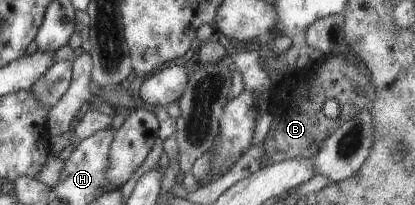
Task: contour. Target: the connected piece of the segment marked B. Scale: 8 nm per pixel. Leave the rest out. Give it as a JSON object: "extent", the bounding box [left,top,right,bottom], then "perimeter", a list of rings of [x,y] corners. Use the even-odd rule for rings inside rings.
{"extent":[259,48,371,167],"perimeter":[[[345,48],[345,55],[335,50],[333,56],[325,55],[323,61],[313,66],[295,67],[292,71],[281,76],[278,83],[271,85],[268,92],[269,114],[273,114],[268,132],[261,144],[263,147],[263,159],[259,167],[271,165],[286,159],[313,158],[320,148],[321,142],[337,129],[339,123],[351,119],[360,118],[360,109],[368,108],[366,96],[367,83],[371,78],[359,57]],[[346,51],[348,58],[356,61],[354,65],[345,61]],[[326,99],[335,99],[340,107],[340,113],[336,119],[325,117],[321,112],[321,105]]]}

